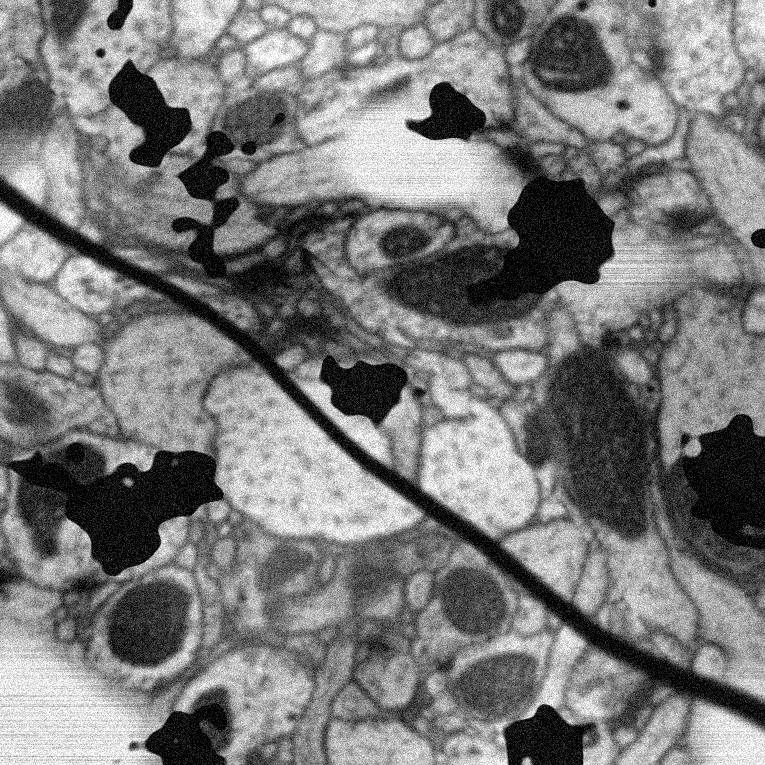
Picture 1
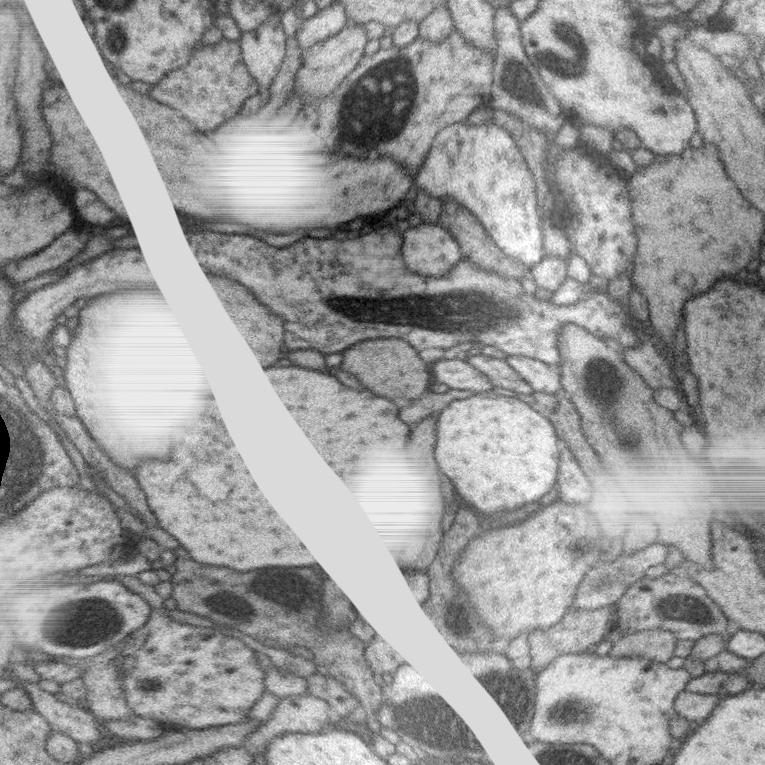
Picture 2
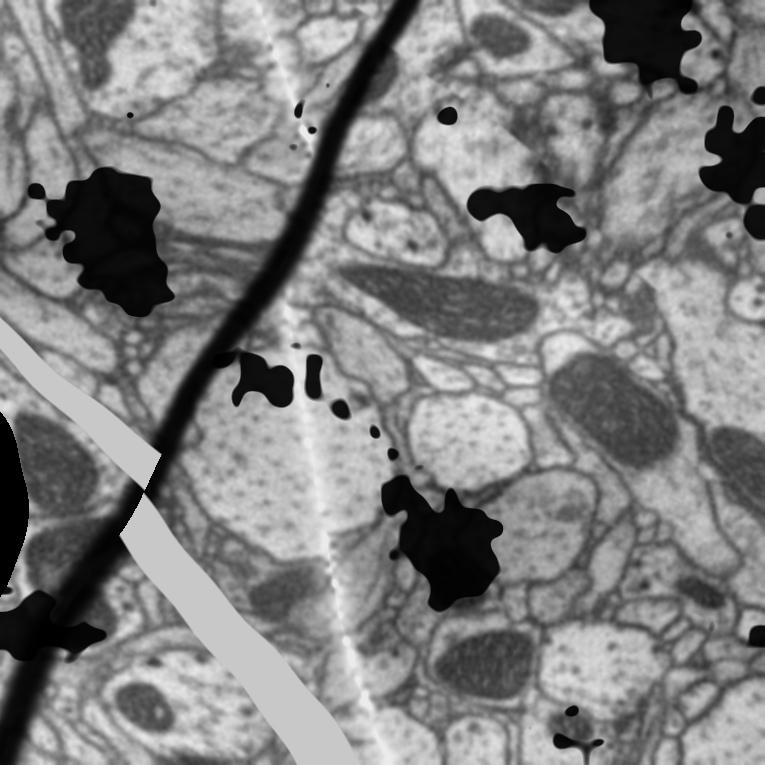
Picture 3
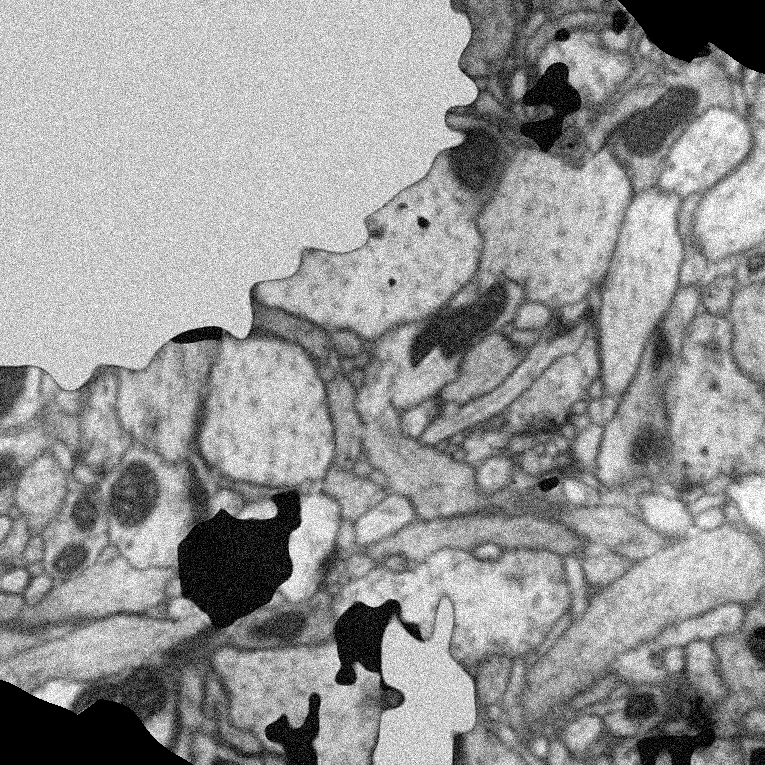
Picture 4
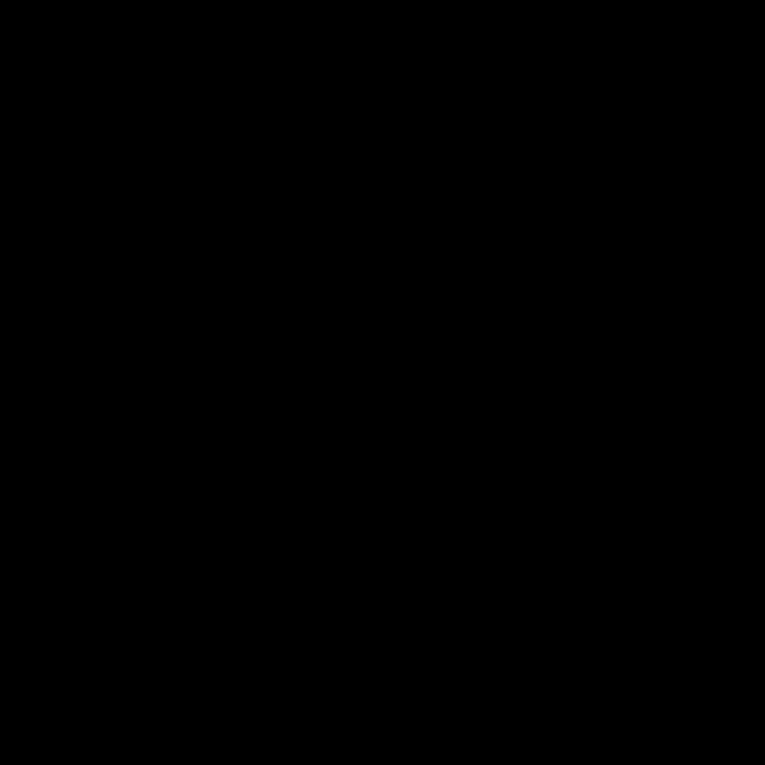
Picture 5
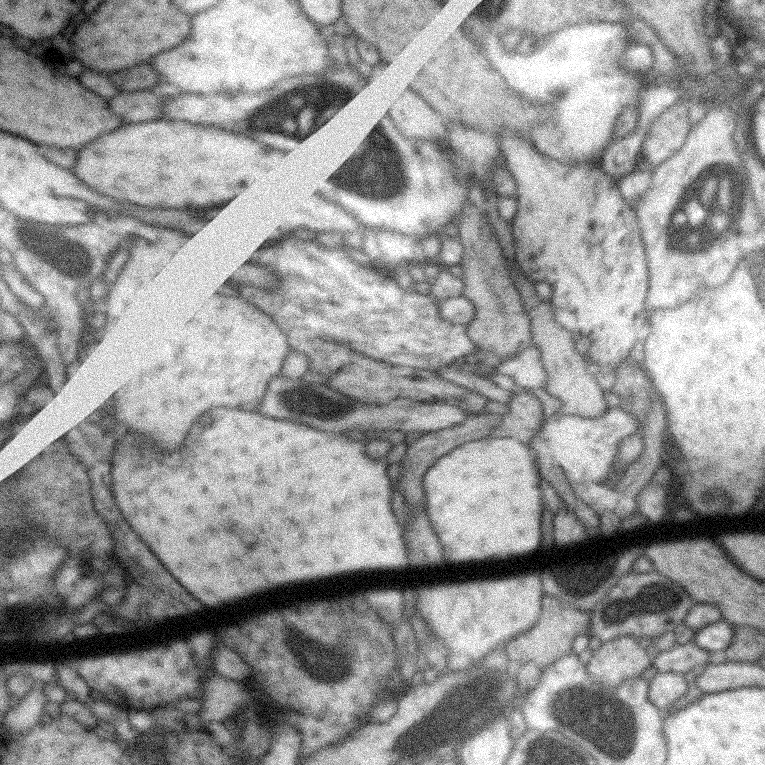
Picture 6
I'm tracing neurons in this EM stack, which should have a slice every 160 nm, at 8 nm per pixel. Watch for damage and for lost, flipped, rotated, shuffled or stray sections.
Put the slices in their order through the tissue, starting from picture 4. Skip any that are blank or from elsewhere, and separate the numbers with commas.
4, 6, 2, 3, 1

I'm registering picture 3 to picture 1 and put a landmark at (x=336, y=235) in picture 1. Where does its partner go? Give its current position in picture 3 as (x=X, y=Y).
(x=332, y=211)

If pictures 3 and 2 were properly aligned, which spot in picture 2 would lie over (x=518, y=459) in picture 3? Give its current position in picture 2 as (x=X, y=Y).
(x=547, y=474)

